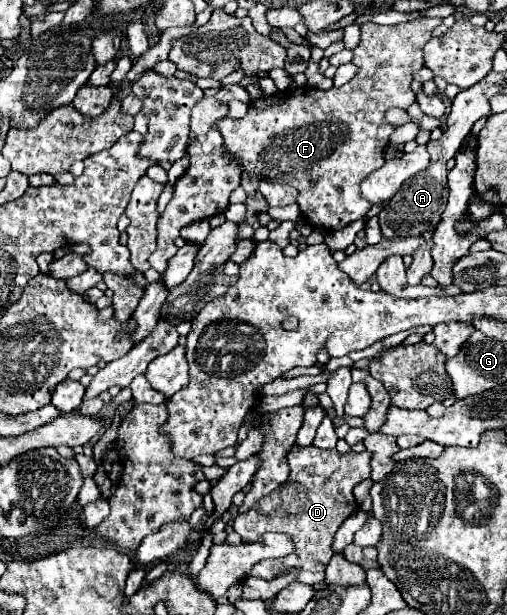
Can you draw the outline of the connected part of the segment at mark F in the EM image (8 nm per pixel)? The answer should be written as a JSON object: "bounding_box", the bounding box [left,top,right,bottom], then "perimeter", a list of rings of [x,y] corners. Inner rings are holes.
{"bounding_box":[217,17,441,233],"perimeter":[[[419,17],[415,19],[413,23],[401,23],[401,25],[393,25],[393,27],[385,27],[385,25],[375,25],[375,23],[365,23],[361,25],[361,41],[359,45],[353,49],[353,63],[357,65],[357,75],[343,87],[331,87],[327,91],[321,91],[321,89],[315,89],[315,87],[297,87],[297,89],[287,89],[287,91],[281,91],[281,93],[275,93],[275,97],[269,97],[269,99],[257,99],[251,103],[249,107],[249,113],[243,117],[243,119],[221,119],[217,123],[217,129],[221,131],[223,139],[225,139],[225,151],[229,155],[235,155],[239,161],[241,161],[241,167],[245,171],[249,171],[251,175],[257,175],[259,179],[271,179],[271,181],[277,181],[277,183],[287,183],[287,185],[293,185],[297,191],[299,191],[299,207],[301,207],[301,213],[303,217],[313,225],[313,227],[321,227],[321,231],[325,233],[333,233],[333,231],[339,231],[343,229],[345,225],[361,219],[367,215],[367,211],[371,209],[371,203],[367,199],[361,197],[361,181],[375,169],[379,169],[383,163],[385,163],[385,149],[389,145],[389,135],[395,131],[395,125],[387,123],[385,121],[385,111],[389,107],[401,107],[401,109],[409,109],[409,105],[415,101],[415,93],[413,89],[409,87],[411,79],[413,79],[413,73],[419,71],[423,67],[423,47],[425,43],[431,39],[431,31],[441,25],[441,19],[439,17]]]}

